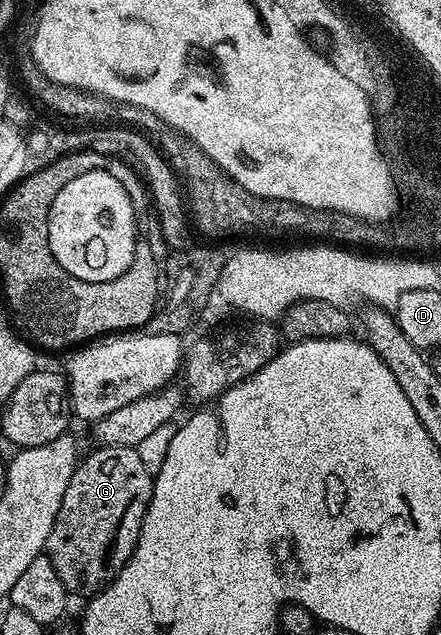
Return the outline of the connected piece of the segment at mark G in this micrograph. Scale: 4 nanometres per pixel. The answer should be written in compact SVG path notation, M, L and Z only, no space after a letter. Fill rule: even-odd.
M98 446L96 450L78 463L45 546L66 592L84 597L96 595L129 562L153 492L154 472L143 465L137 448Z

